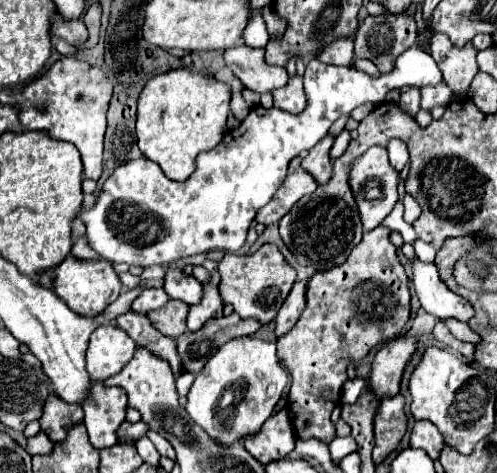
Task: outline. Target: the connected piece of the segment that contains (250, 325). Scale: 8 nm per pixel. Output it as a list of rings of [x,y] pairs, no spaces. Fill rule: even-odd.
[[[238,314],[222,316],[208,320],[198,332],[182,334],[176,340],[178,356],[182,356],[182,364],[186,372],[198,374],[200,368],[210,360],[210,356],[222,346],[224,342],[236,338],[236,336],[250,336],[254,334],[262,324],[256,320],[242,320]]]

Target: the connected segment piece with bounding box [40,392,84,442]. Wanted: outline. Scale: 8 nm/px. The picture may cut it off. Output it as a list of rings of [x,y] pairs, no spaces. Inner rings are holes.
[[[54,392],[48,396],[46,404],[42,406],[42,416],[40,416],[40,428],[48,434],[52,442],[62,442],[66,438],[66,430],[82,422],[84,412],[80,404],[66,404],[62,402]]]

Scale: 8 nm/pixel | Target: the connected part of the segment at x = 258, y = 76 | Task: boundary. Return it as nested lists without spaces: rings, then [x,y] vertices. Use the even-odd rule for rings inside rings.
[[[242,44],[230,50],[224,50],[222,58],[246,88],[254,92],[270,92],[286,84],[288,72],[284,68],[266,64],[264,52],[266,52],[264,48],[250,48]]]

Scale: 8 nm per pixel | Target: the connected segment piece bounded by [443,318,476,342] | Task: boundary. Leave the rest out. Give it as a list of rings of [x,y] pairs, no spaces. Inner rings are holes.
[[[453,318],[447,319],[443,322],[449,328],[452,335],[456,336],[458,340],[464,340],[464,342],[476,342],[476,333],[467,323],[460,322]]]

